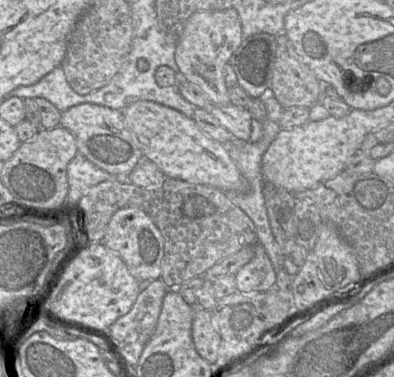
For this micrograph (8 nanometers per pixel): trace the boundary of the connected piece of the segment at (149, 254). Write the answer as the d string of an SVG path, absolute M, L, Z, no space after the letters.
M128 207L115 212L107 225L102 243L124 261L129 272L139 282L160 279L164 239L152 219L142 209Z

